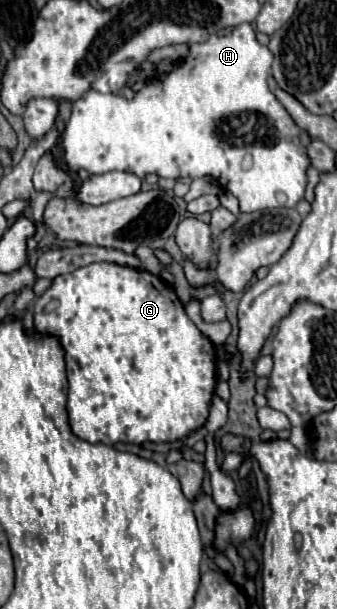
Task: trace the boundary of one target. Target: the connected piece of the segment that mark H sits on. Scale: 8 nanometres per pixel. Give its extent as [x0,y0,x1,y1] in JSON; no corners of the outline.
[61,24,311,214]

